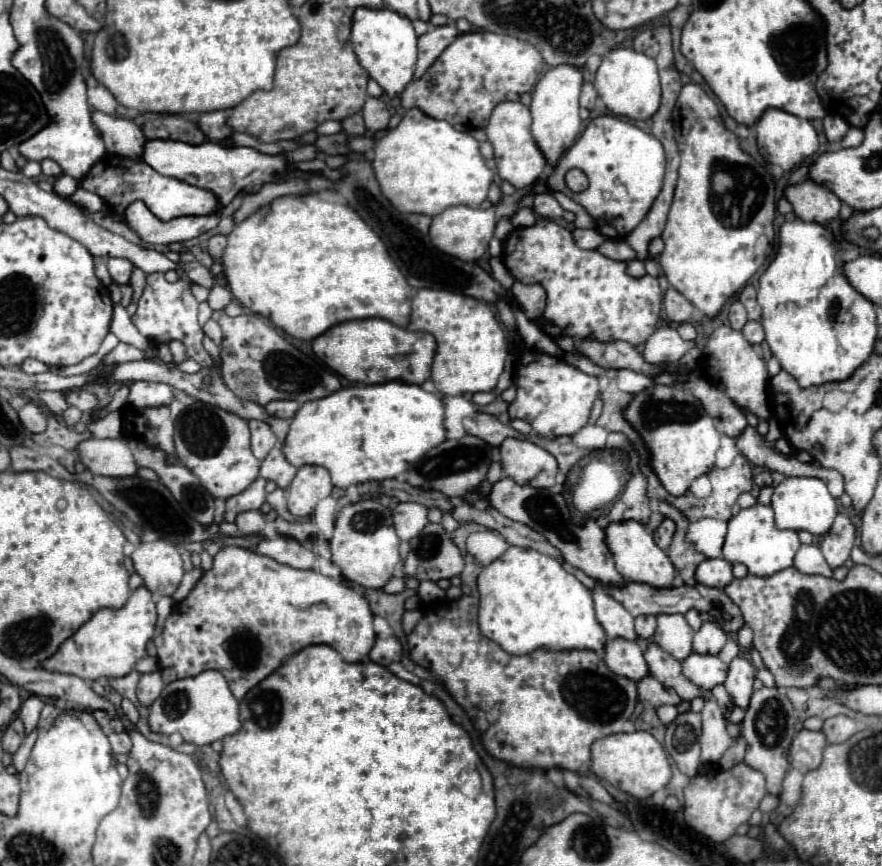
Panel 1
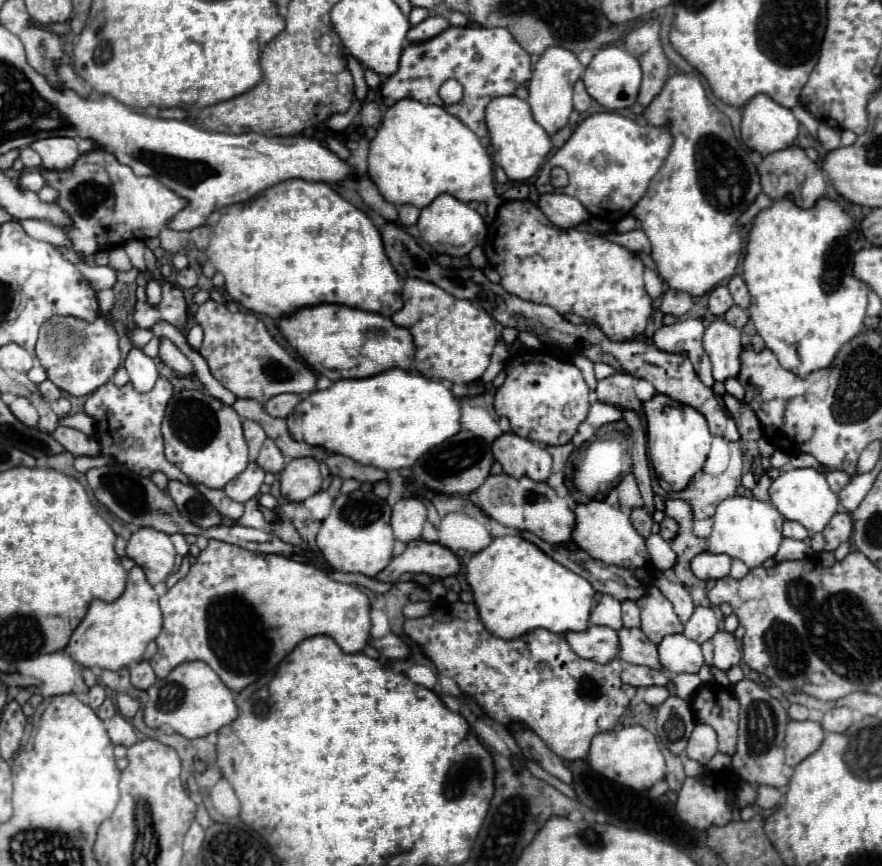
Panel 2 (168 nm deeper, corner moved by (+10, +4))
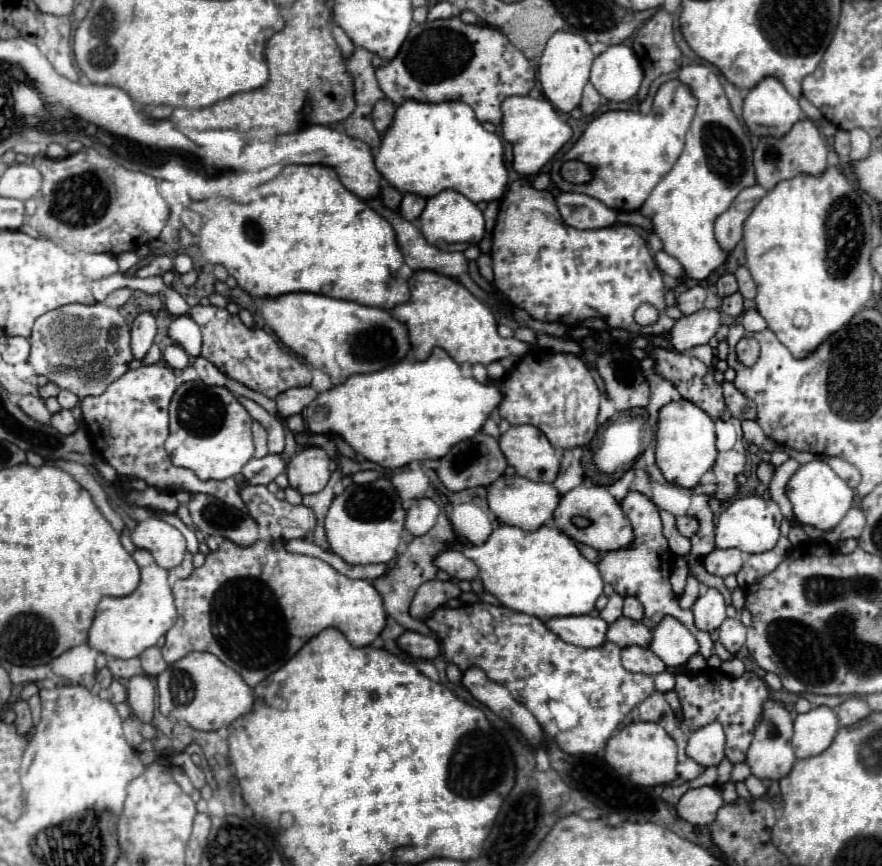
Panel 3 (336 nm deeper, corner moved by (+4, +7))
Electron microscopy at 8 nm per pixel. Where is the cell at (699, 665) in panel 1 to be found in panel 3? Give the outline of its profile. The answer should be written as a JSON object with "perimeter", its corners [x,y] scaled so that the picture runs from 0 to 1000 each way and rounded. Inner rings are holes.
{"perimeter":[[[755,712],[739,729],[737,749],[757,770],[773,770],[782,763],[782,759],[791,756],[794,745],[791,745],[789,736],[769,715]]]}

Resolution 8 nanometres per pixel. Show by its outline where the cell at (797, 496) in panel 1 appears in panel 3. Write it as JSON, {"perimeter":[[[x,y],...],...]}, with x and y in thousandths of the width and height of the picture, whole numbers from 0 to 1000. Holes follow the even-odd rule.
{"perimeter":[[[927,530],[907,537],[907,542],[896,551],[896,555],[891,560],[891,572],[900,585],[900,592],[907,599],[907,604],[923,606],[930,613],[939,613],[939,611],[948,609],[968,581],[968,565],[964,565],[959,560],[959,555],[955,555],[937,535],[932,535]]]}

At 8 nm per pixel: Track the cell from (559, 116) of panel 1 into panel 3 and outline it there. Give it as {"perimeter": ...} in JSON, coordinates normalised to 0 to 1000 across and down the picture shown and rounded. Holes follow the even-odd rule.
{"perimeter":[[[633,36],[621,45],[615,68],[612,68],[612,75],[610,75],[610,94],[615,98],[617,112],[626,119],[626,124],[630,128],[646,130],[649,126],[653,126],[658,121],[660,103],[667,94],[671,68],[673,68],[673,64],[669,59],[669,52],[660,40]]]}

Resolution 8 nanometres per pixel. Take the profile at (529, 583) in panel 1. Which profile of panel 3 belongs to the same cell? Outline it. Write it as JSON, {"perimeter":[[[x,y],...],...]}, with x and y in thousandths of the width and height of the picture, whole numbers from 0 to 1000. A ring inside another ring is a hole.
{"perimeter":[[[567,606],[551,627],[542,632],[524,629],[522,636],[542,652],[549,680],[558,685],[567,699],[617,717],[626,712],[667,710],[673,706],[673,696],[685,682],[685,669],[678,655],[660,643],[651,625],[628,606],[615,606],[610,613],[601,615]]]}

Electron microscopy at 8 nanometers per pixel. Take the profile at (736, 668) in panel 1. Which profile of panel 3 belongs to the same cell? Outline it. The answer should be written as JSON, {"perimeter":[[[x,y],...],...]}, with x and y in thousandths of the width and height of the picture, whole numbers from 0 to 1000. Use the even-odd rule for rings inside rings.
{"perimeter":[[[823,715],[814,726],[814,736],[828,754],[837,754],[846,740],[846,724],[839,719],[839,715]]]}

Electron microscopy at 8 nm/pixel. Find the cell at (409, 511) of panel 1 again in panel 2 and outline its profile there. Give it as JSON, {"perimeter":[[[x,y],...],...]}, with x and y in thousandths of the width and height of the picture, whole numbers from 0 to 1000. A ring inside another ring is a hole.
{"perimeter":[[[460,575],[444,584],[444,612],[454,626],[467,626],[478,619],[483,584],[476,575]]]}

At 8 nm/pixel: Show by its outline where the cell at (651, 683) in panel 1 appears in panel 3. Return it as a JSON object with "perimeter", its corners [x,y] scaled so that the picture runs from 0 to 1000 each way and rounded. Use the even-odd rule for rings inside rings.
{"perimeter":[[[723,745],[710,747],[705,752],[705,768],[714,777],[746,779],[755,775],[755,768],[751,766],[751,761],[746,761],[746,756],[741,756],[735,747],[723,747]]]}

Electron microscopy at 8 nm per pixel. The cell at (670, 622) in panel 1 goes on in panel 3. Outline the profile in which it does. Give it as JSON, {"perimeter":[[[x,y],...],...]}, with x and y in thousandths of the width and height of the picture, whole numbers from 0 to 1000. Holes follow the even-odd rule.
{"perimeter":[[[712,569],[705,579],[705,588],[712,595],[717,609],[719,609],[719,627],[712,634],[703,634],[703,636],[692,636],[683,643],[683,648],[678,650],[678,657],[685,666],[687,673],[692,673],[696,678],[696,682],[701,682],[703,687],[719,687],[726,692],[726,696],[730,699],[730,715],[728,719],[732,719],[735,726],[741,726],[755,710],[766,712],[773,722],[778,722],[780,726],[789,736],[794,745],[793,753],[802,762],[808,754],[810,741],[803,730],[794,729],[787,724],[787,712],[785,706],[776,706],[769,699],[769,689],[764,687],[757,664],[762,657],[762,639],[760,632],[751,618],[751,602],[746,595],[746,585],[728,569]]]}

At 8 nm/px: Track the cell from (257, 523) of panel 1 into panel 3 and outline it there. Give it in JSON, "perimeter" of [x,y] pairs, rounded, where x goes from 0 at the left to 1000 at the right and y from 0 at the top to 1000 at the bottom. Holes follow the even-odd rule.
{"perimeter":[[[168,421],[156,424],[154,428],[143,428],[143,433],[132,438],[116,456],[95,458],[91,463],[93,484],[109,525],[113,525],[136,548],[159,551],[172,562],[186,567],[209,565],[213,569],[236,569],[263,585],[277,588],[270,562],[263,555],[229,555],[215,542],[193,535],[186,509],[192,502],[190,471],[200,447],[200,431],[195,424]]]}

